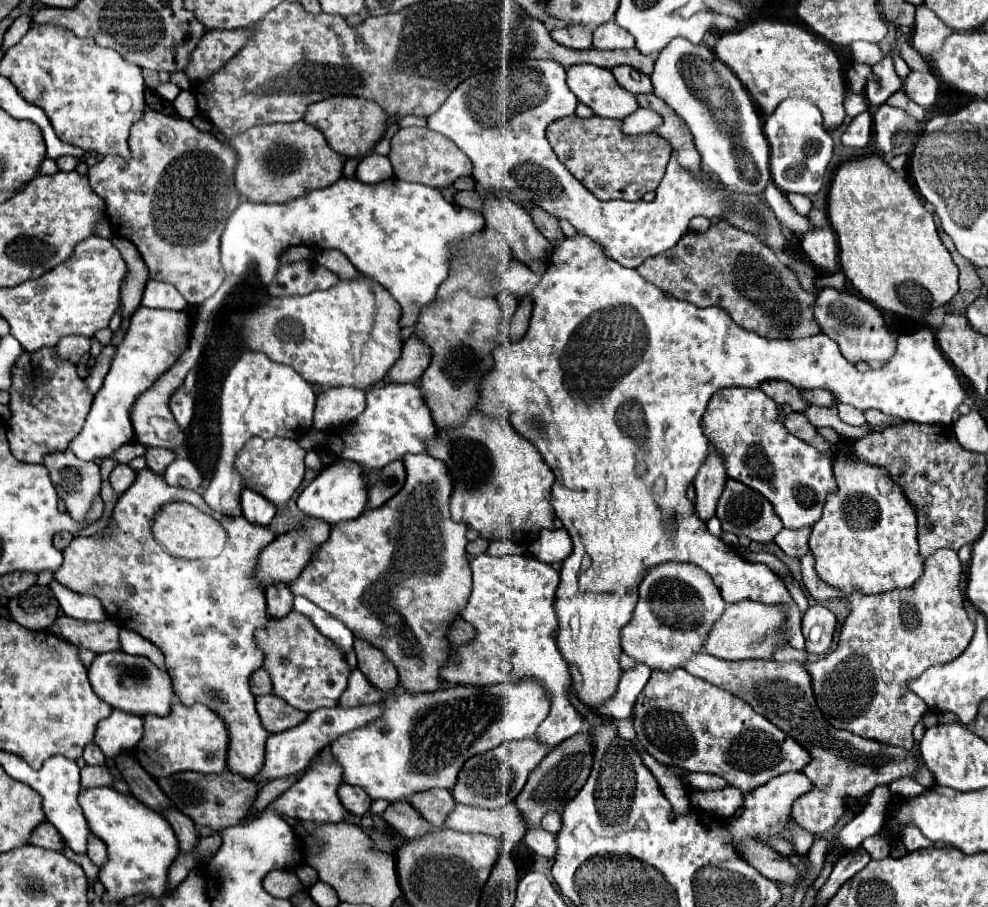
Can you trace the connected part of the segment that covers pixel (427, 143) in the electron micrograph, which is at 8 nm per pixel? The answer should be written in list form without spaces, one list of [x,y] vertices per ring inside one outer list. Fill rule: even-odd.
[[[402,127],[396,131],[396,135],[390,139],[390,153],[388,159],[394,167],[394,175],[402,181],[414,181],[428,187],[444,189],[450,187],[460,177],[472,175],[472,161],[450,141],[448,137],[442,137],[440,133],[428,129],[428,127]]]

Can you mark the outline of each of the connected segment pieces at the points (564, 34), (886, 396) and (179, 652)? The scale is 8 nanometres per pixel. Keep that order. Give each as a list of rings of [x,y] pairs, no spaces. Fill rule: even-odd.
[[[568,25],[552,31],[552,39],[570,49],[590,49],[592,47],[592,29],[588,25]]]
[[[582,235],[566,239],[552,251],[544,275],[536,275],[526,265],[510,261],[504,267],[502,287],[520,299],[524,295],[532,297],[532,319],[520,343],[508,343],[494,351],[496,367],[490,377],[482,381],[478,407],[492,413],[494,397],[502,397],[502,401],[510,403],[510,423],[514,431],[540,451],[556,475],[552,507],[574,543],[572,553],[562,561],[554,599],[558,617],[556,647],[568,663],[578,699],[592,711],[618,691],[622,675],[618,661],[622,653],[620,631],[630,623],[644,571],[654,565],[686,561],[702,567],[710,573],[726,603],[742,599],[786,603],[790,607],[790,645],[804,649],[804,637],[800,633],[802,615],[780,577],[764,563],[744,561],[736,549],[710,535],[694,513],[694,505],[686,499],[686,489],[710,449],[702,435],[700,419],[712,393],[722,387],[758,387],[766,379],[782,379],[800,389],[828,389],[836,401],[854,405],[860,411],[878,409],[886,415],[926,425],[950,425],[952,413],[966,399],[960,377],[940,347],[936,347],[936,335],[930,327],[900,335],[894,359],[890,359],[884,369],[866,371],[862,375],[842,357],[836,341],[824,333],[794,341],[764,339],[738,327],[720,307],[700,309],[688,301],[664,297],[664,293],[644,281],[636,269],[606,261],[600,245],[594,245],[594,241]]]
[[[148,467],[136,471],[134,483],[120,495],[114,507],[114,521],[116,521],[116,531],[108,537],[100,535],[74,537],[72,543],[64,549],[64,563],[58,569],[58,573],[54,573],[54,579],[76,593],[100,597],[108,617],[118,627],[124,627],[120,631],[122,651],[130,655],[150,657],[150,661],[156,661],[162,667],[166,657],[166,667],[172,677],[176,697],[184,705],[194,705],[194,703],[208,705],[214,713],[218,713],[226,721],[230,729],[228,771],[242,775],[246,779],[254,779],[262,771],[266,759],[266,739],[268,739],[268,731],[262,727],[254,707],[256,697],[250,693],[250,677],[256,669],[262,667],[264,661],[264,653],[262,649],[258,649],[254,635],[268,623],[264,589],[258,589],[258,585],[254,585],[254,565],[258,561],[260,551],[274,539],[274,533],[270,529],[262,529],[260,525],[250,525],[244,517],[222,517],[220,513],[214,513],[204,503],[200,493],[166,485],[164,477],[152,473]],[[180,501],[194,505],[196,509],[204,511],[210,517],[218,517],[218,521],[226,529],[228,541],[218,559],[196,559],[196,561],[178,559],[166,553],[154,541],[152,517],[164,505]]]

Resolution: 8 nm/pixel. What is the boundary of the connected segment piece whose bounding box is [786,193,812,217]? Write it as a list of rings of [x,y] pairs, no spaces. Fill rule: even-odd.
[[[788,193],[786,195],[788,197],[788,201],[792,203],[792,207],[800,213],[800,215],[808,215],[810,213],[810,209],[812,209],[812,201],[806,197],[806,195],[796,195],[796,193]]]

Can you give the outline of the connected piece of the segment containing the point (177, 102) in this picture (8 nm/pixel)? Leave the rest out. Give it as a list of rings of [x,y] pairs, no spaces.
[[[182,91],[174,99],[174,107],[182,119],[192,119],[196,115],[196,101],[194,101],[194,95],[190,91]]]

